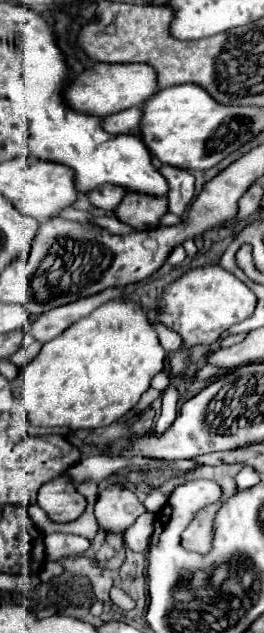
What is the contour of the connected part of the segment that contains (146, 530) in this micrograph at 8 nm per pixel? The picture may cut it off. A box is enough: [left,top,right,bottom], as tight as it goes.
[123,514,153,554]

